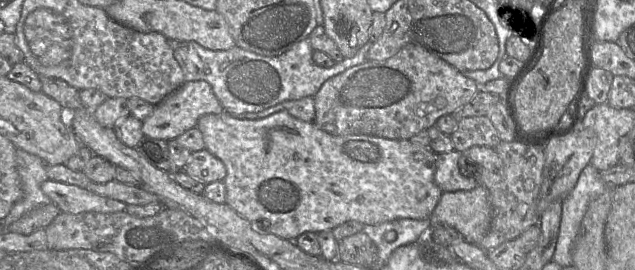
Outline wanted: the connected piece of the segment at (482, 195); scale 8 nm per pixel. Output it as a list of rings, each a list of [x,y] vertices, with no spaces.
[[[478,185],[470,191],[443,192],[429,220],[430,228],[448,225],[468,243],[479,245],[492,220],[489,190]]]

